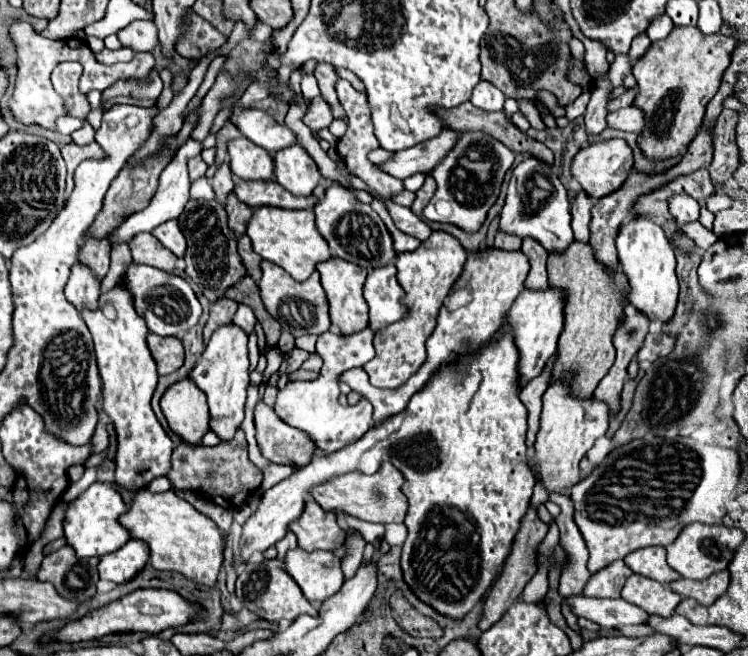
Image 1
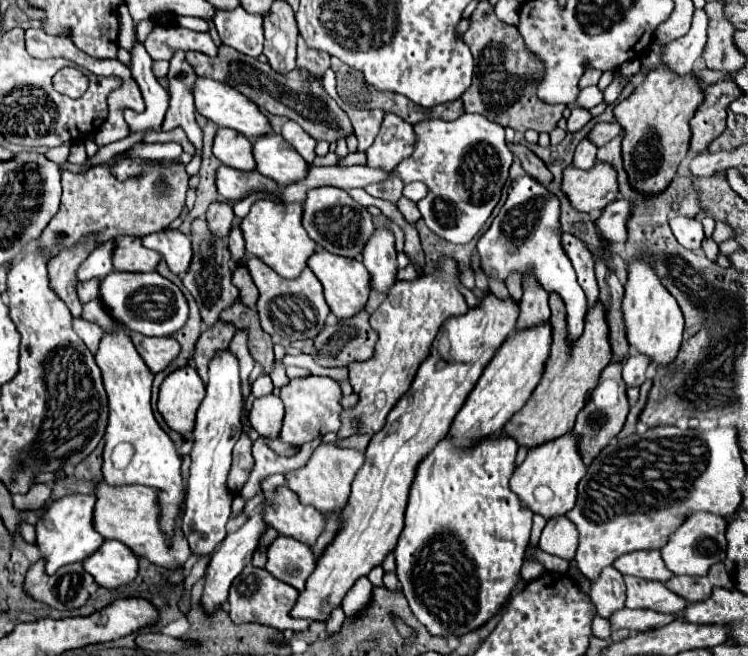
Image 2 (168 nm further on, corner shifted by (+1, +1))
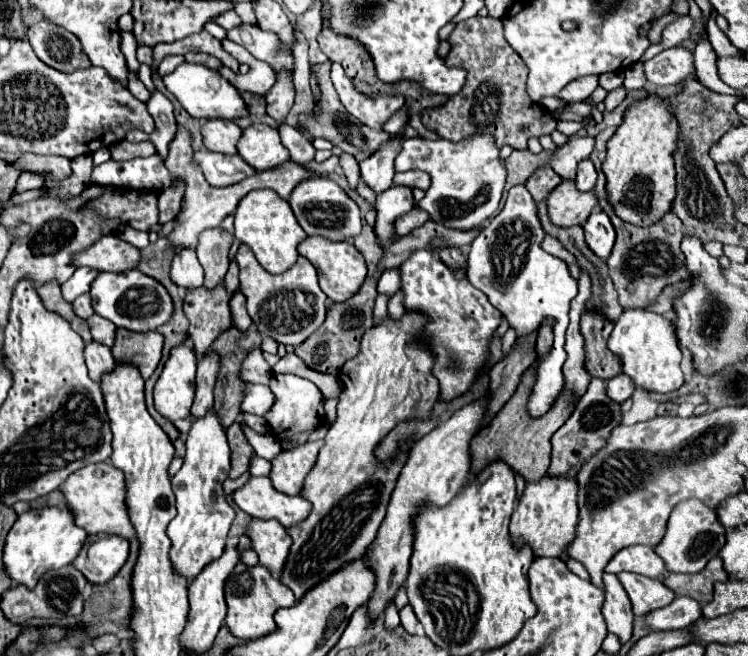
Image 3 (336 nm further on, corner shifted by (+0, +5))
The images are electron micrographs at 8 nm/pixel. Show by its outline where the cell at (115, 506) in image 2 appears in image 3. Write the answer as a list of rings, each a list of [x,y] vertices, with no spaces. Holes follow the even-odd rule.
[[[109,462],[101,464],[89,464],[77,472],[73,472],[61,486],[67,506],[73,508],[75,520],[81,528],[85,528],[89,534],[115,534],[127,540],[135,540],[137,532],[129,520],[129,510],[125,504],[127,496],[127,484],[121,470],[111,466]]]

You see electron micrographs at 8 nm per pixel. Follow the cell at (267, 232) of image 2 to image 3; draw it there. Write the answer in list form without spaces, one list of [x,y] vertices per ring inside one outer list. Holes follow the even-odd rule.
[[[253,190],[239,202],[235,210],[235,238],[253,250],[255,258],[267,272],[281,274],[297,262],[297,246],[307,236],[301,232],[301,226],[297,224],[287,200],[269,190]]]

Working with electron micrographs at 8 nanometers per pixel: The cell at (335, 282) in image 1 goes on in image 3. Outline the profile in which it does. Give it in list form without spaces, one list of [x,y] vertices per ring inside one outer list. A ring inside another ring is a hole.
[[[309,236],[307,240],[303,240],[299,244],[297,250],[299,250],[301,256],[305,256],[317,268],[319,286],[321,286],[321,290],[327,294],[327,298],[331,302],[349,300],[353,294],[357,294],[357,290],[361,288],[361,284],[367,278],[365,260],[351,242],[329,242],[325,238],[321,238],[321,236]]]

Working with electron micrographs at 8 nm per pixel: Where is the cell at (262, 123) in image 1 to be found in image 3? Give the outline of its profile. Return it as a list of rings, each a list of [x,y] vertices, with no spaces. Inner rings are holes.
[[[183,62],[181,66],[175,68],[175,72],[163,76],[163,82],[167,90],[183,104],[183,108],[195,116],[195,118],[225,118],[225,120],[241,120],[249,118],[249,108],[243,102],[239,90],[229,84],[219,72],[209,70],[201,64],[187,64]]]

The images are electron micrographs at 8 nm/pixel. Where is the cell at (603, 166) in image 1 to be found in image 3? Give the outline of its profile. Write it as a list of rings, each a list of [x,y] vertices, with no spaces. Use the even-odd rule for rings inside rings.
[[[563,180],[547,198],[549,218],[557,226],[583,224],[597,204],[595,192],[577,190],[575,180]]]

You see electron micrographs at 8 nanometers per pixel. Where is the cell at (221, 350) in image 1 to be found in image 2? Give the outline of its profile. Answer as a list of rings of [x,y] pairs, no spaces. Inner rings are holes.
[[[224,350],[212,358],[206,396],[196,412],[196,424],[192,432],[194,434],[190,450],[192,464],[186,488],[182,532],[196,558],[212,554],[216,546],[226,538],[226,522],[230,518],[230,508],[234,500],[234,494],[226,486],[226,476],[230,472],[232,448],[242,434],[240,410],[242,410],[242,394],[240,394],[238,360],[234,358],[234,354],[230,354],[230,350]]]

